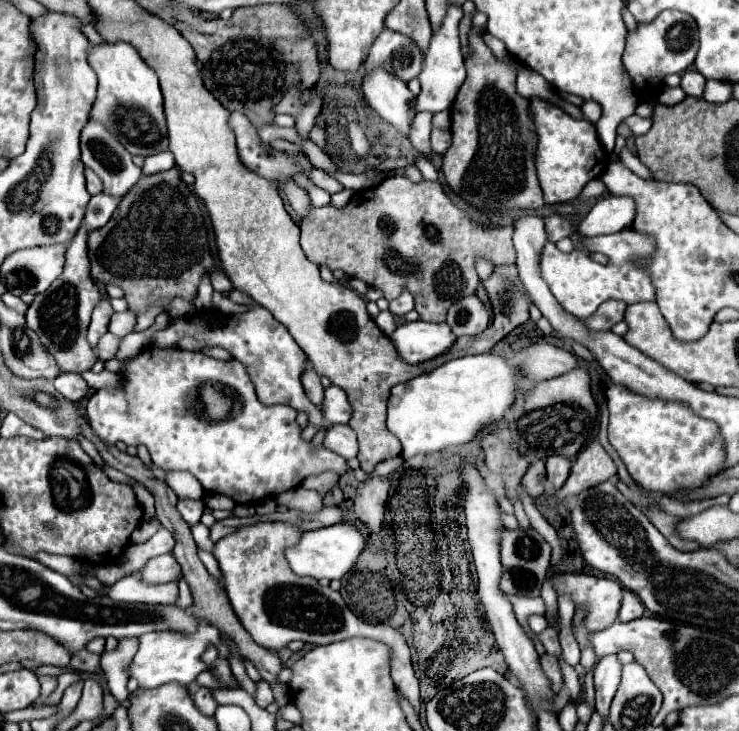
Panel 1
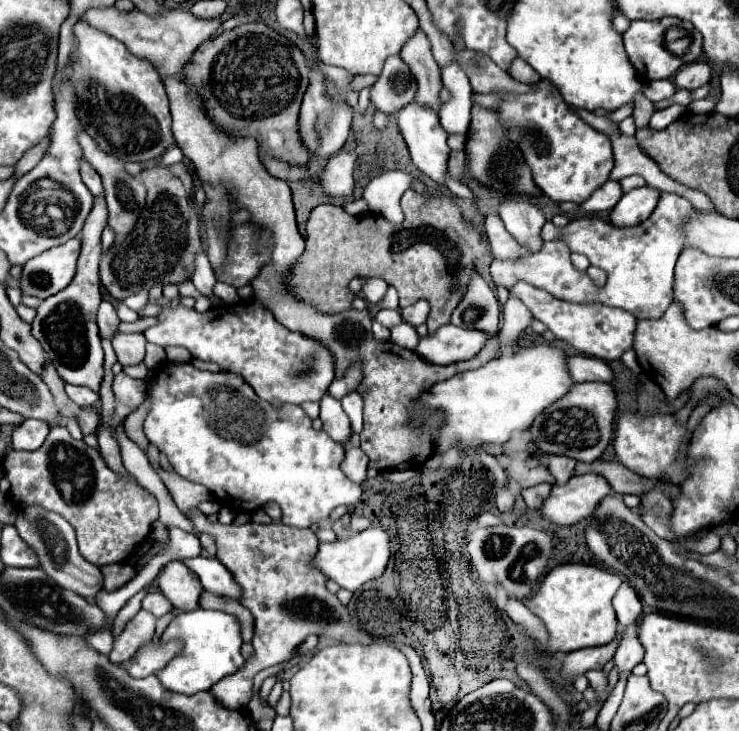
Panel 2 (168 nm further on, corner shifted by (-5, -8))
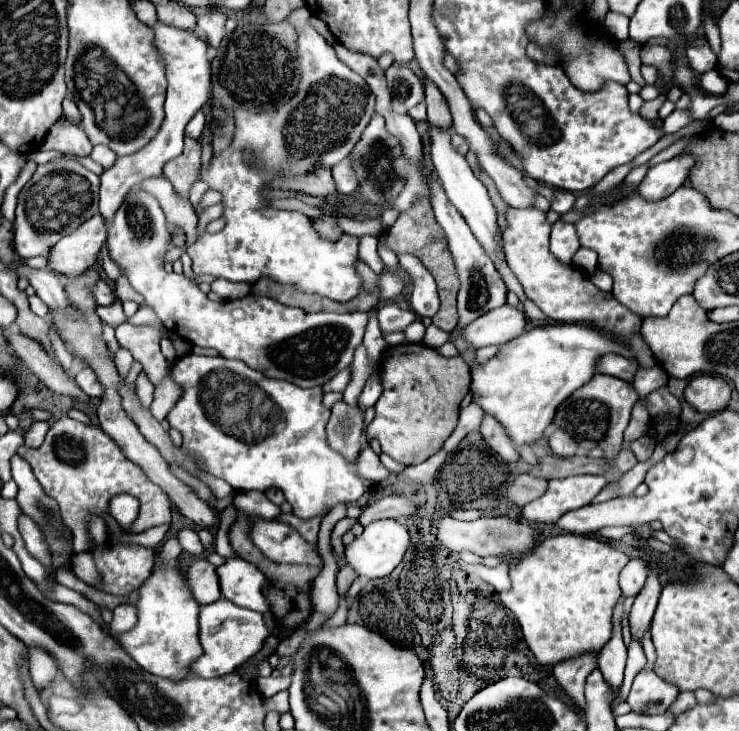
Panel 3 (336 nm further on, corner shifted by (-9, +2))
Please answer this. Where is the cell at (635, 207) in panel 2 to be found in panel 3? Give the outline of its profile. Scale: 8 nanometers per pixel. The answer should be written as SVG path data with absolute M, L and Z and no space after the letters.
M677 156L669 162L661 162L653 166L647 176L637 186L637 192L641 198L649 202L657 202L665 196L669 196L673 190L677 190L689 176L689 170L693 168L695 158L691 156Z

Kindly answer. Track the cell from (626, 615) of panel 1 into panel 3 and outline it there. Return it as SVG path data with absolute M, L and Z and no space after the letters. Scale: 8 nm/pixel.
M637 558L629 560L619 576L619 586L621 586L623 596L627 596L627 598L637 596L641 592L641 588L645 586L645 580L647 580L647 564Z

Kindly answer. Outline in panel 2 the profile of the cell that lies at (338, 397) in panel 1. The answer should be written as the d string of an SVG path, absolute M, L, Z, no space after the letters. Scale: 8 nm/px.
M359 392L347 394L347 396L341 400L341 404L343 404L345 414L347 414L349 420L351 420L353 432L359 434L361 428L363 428L363 398L361 398L361 394L359 394Z

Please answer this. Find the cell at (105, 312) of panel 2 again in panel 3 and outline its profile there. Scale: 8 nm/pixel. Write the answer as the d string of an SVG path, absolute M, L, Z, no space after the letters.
M99 280L95 284L93 292L95 292L95 298L97 298L99 306L111 306L115 302L115 292L111 290L111 286L105 280Z

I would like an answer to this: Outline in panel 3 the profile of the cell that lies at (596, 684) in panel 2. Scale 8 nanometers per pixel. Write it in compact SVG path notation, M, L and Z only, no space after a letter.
M623 596L615 608L615 632L613 638L605 644L605 648L601 650L601 656L597 660L597 668L601 670L603 678L607 684L611 684L613 688L619 688L619 684L623 682L623 670L625 670L625 660L627 660L627 648L623 644L621 638L621 612L623 612Z

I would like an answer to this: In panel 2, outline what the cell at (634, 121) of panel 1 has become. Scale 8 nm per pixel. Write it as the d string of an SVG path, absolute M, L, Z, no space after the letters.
M673 104L673 106L665 108L665 110L657 110L657 112L653 114L653 118L651 118L649 126L651 126L651 128L655 128L655 130L667 128L673 120L681 118L685 112L687 112L687 108L683 108L683 106L679 106L679 104Z

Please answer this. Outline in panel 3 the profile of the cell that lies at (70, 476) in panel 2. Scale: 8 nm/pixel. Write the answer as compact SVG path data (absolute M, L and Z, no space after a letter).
M61 416L53 422L45 442L39 448L29 448L23 444L17 454L31 464L33 474L45 494L59 502L63 522L73 532L75 554L91 550L93 538L87 530L87 522L95 516L109 514L109 500L119 492L131 494L141 502L141 512L129 528L133 534L171 522L171 502L165 492L153 484L137 464L127 460L119 446L97 426L85 426L69 416Z

